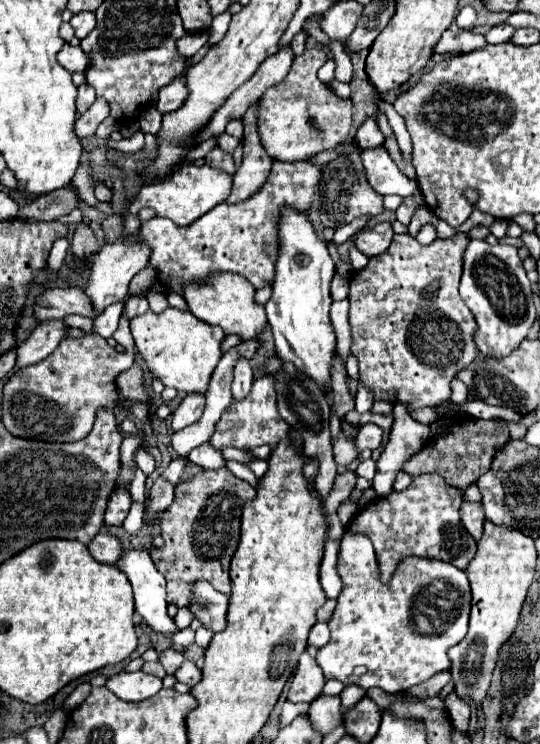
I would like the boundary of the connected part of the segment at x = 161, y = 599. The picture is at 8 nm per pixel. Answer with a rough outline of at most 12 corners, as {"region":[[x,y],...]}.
{"region":[[124,550],[116,566],[128,576],[136,612],[162,636],[168,616],[166,580],[148,550]]}

